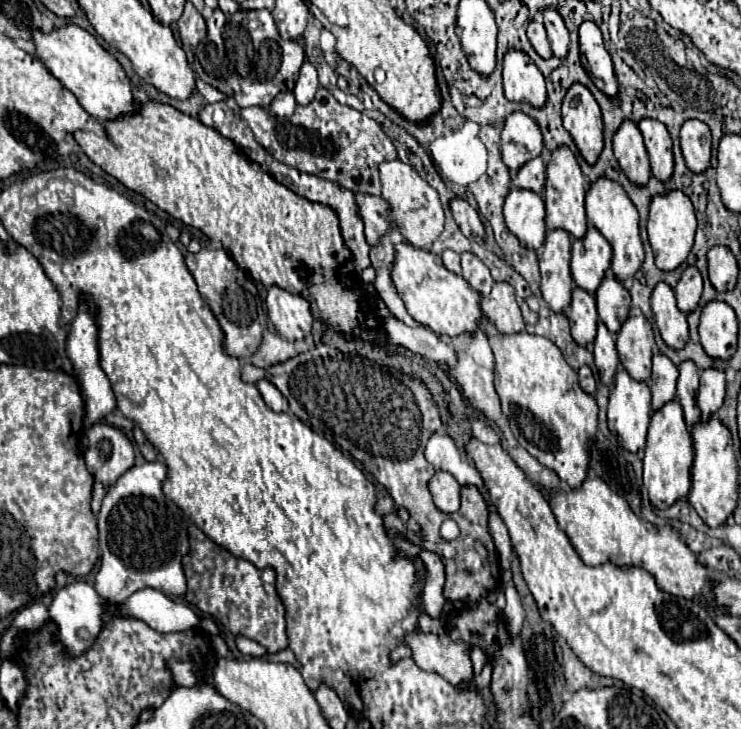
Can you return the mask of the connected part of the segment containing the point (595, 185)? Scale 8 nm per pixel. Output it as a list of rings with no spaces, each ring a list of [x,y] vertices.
[[[599,177],[599,181],[593,181],[591,187],[587,189],[585,195],[585,211],[587,211],[587,221],[595,229],[601,231],[601,235],[609,241],[613,247],[613,259],[611,259],[611,269],[619,281],[625,281],[631,277],[643,263],[643,243],[639,237],[639,213],[633,205],[633,201],[627,197],[625,189],[607,177]]]

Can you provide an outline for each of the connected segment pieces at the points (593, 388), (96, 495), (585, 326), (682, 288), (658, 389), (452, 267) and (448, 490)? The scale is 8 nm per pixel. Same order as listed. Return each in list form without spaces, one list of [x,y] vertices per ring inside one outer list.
[[[581,367],[579,369],[579,385],[589,395],[597,393],[597,385],[595,385],[595,379],[593,379],[593,373],[591,373],[589,367]]]
[[[97,481],[95,483],[95,487],[93,487],[93,501],[91,501],[91,507],[93,507],[93,513],[97,513],[99,509],[101,509],[101,503],[103,503],[103,497],[107,495],[107,485],[103,485],[101,481]]]
[[[581,287],[573,289],[573,299],[571,299],[571,335],[579,345],[587,345],[595,339],[595,329],[597,329],[597,307],[595,307],[595,297],[587,293]]]
[[[689,265],[683,271],[683,275],[681,275],[681,279],[679,279],[679,283],[677,283],[677,287],[673,291],[675,291],[675,297],[677,297],[677,307],[683,313],[693,311],[697,307],[697,303],[699,303],[701,293],[703,293],[703,279],[701,279],[699,269]]]
[[[663,353],[653,355],[653,371],[649,379],[649,387],[653,393],[653,409],[663,407],[667,401],[675,399],[677,385],[677,365]]]
[[[451,249],[443,251],[441,259],[443,259],[443,263],[445,263],[445,267],[447,267],[449,271],[453,271],[453,273],[457,273],[457,275],[461,273],[461,257],[459,257],[455,251],[451,251]]]
[[[437,471],[429,481],[429,491],[433,495],[433,503],[443,513],[455,513],[459,509],[461,485],[455,481],[455,477],[451,473]]]

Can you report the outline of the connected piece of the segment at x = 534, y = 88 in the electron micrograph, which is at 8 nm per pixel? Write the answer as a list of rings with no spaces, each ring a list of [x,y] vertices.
[[[509,49],[503,57],[503,87],[509,101],[527,101],[533,107],[543,107],[547,93],[543,73],[519,49]]]

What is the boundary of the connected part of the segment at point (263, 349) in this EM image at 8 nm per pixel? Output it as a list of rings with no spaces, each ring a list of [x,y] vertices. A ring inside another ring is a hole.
[[[265,331],[263,335],[263,343],[261,347],[257,349],[257,353],[251,357],[251,363],[255,367],[261,367],[261,369],[267,369],[267,365],[277,365],[279,361],[287,361],[291,357],[295,357],[295,347],[293,343],[281,339],[277,333],[271,333],[271,331]]]

